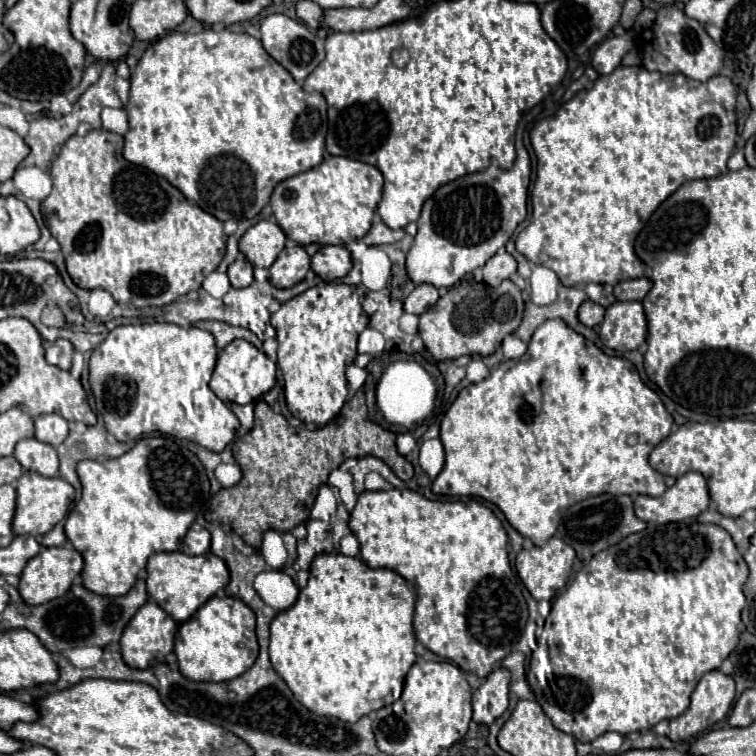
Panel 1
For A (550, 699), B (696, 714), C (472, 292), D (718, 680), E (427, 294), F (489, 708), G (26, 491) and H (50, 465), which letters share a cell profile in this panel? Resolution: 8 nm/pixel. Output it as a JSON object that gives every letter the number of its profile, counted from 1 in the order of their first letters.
{"A":1,"B":2,"C":3,"D":2,"E":4,"F":5,"G":6,"H":7}

